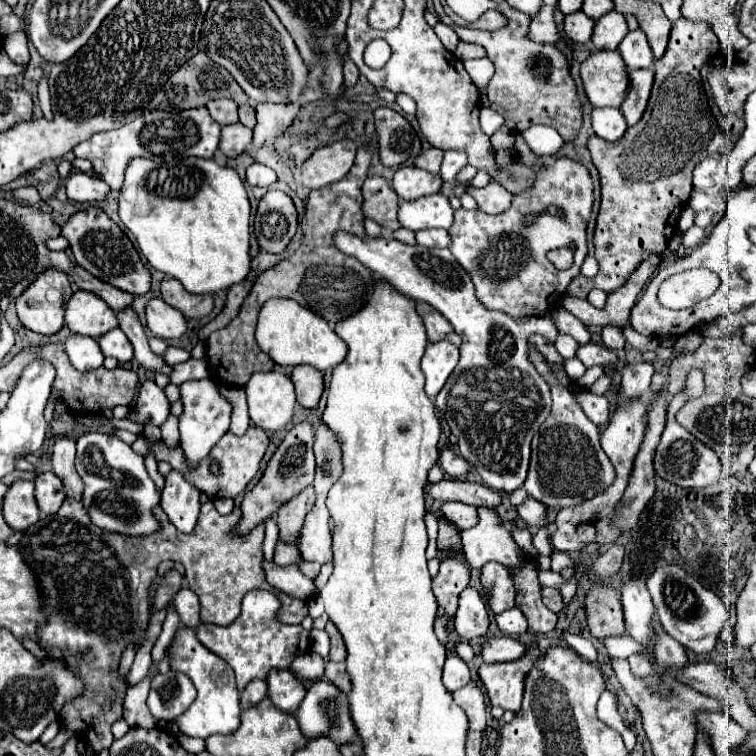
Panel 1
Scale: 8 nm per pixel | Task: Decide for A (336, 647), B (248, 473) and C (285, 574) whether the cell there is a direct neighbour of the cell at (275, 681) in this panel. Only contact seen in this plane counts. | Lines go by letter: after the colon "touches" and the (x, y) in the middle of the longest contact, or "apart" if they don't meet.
A: apart
B: apart
C: apart

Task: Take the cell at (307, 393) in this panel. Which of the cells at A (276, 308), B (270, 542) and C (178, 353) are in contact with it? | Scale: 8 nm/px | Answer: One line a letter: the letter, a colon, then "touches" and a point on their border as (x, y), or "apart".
A: touches (307, 364)
B: apart
C: apart

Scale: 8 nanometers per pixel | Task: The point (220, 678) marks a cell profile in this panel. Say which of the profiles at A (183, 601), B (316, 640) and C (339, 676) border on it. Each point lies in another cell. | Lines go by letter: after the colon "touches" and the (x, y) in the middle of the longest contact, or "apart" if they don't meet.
A: touches (188, 625)
B: apart
C: apart

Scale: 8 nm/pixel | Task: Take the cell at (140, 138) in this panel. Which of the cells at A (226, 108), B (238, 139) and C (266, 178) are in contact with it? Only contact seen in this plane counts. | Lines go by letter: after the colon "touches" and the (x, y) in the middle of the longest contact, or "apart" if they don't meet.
A: touches (211, 116)
B: touches (219, 139)
C: apart

